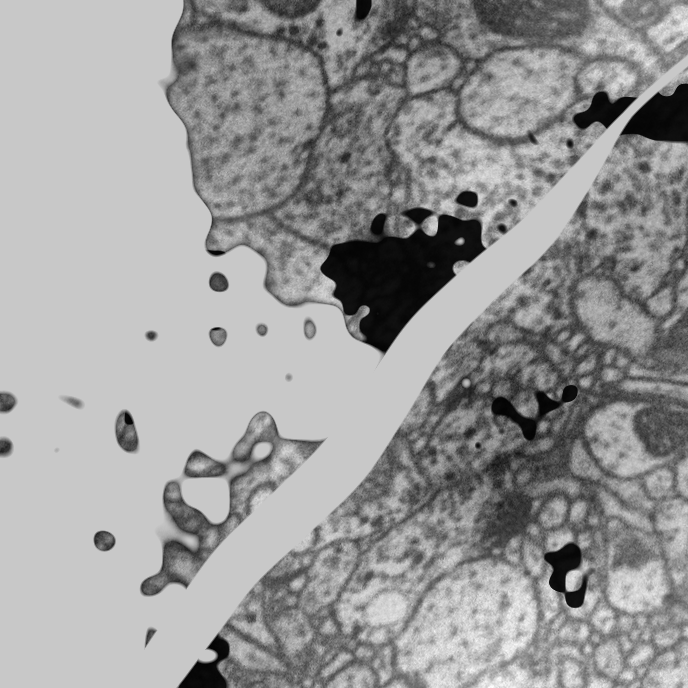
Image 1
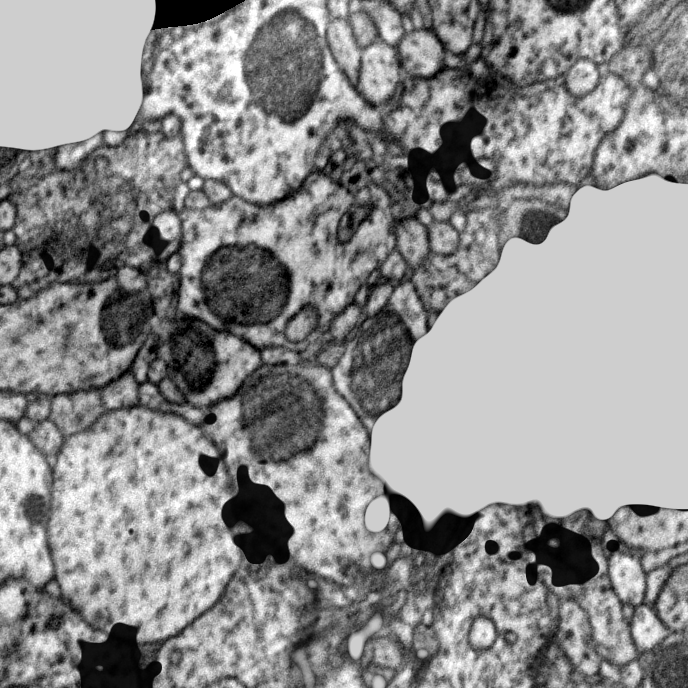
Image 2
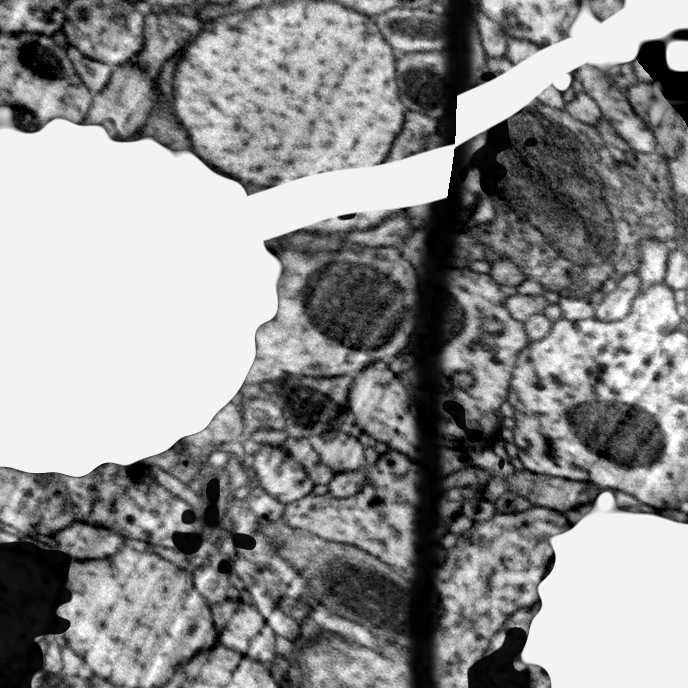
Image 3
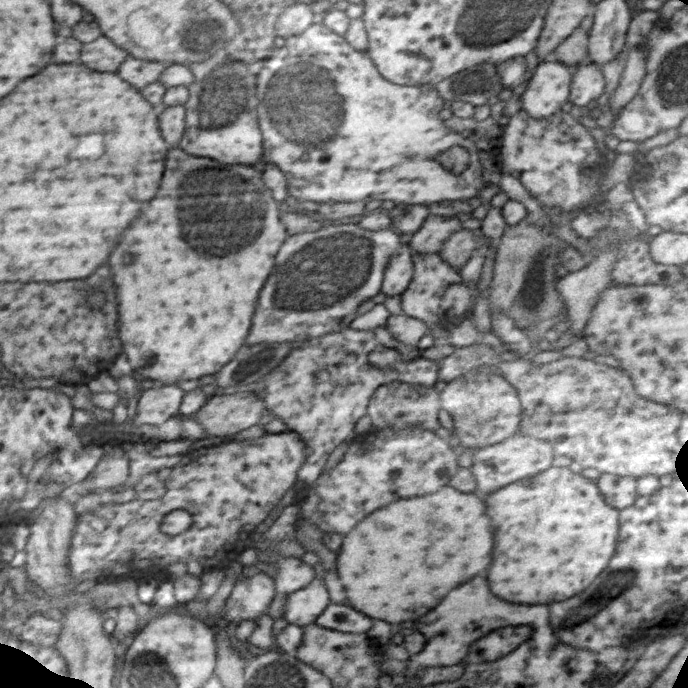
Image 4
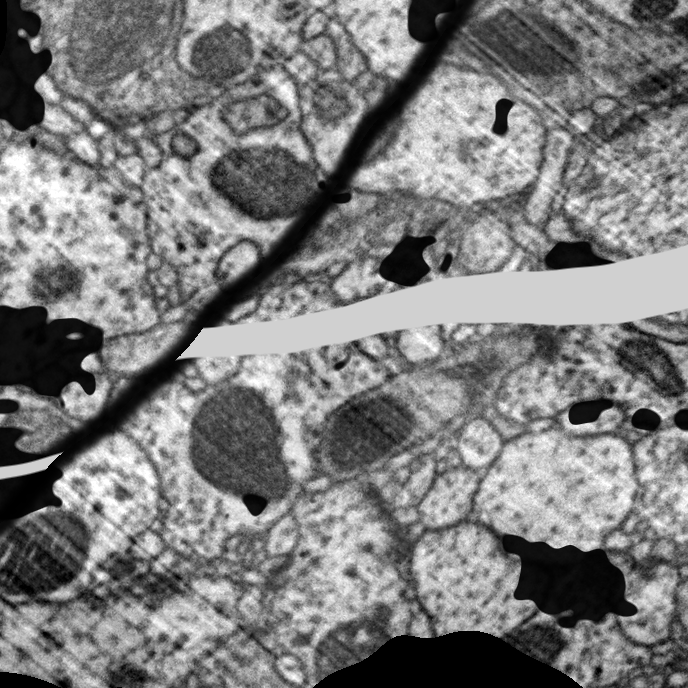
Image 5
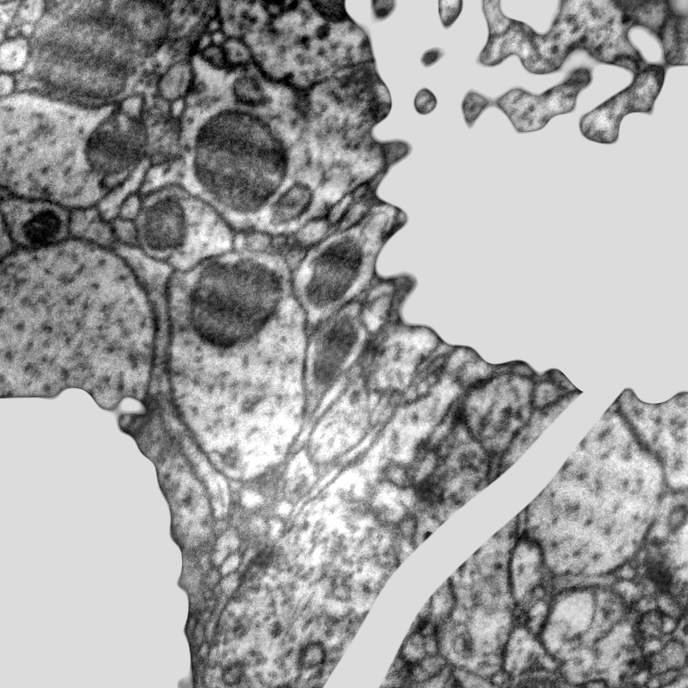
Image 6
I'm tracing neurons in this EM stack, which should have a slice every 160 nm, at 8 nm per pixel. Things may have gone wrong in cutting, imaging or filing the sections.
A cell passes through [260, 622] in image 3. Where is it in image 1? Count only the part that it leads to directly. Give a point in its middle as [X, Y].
[351, 687]

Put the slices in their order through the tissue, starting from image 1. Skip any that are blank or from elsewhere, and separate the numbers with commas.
1, 4, 2, 6, 3, 5

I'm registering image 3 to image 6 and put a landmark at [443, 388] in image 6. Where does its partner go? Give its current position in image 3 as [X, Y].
[230, 506]

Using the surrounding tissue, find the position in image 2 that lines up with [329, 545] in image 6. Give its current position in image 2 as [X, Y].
[474, 620]

